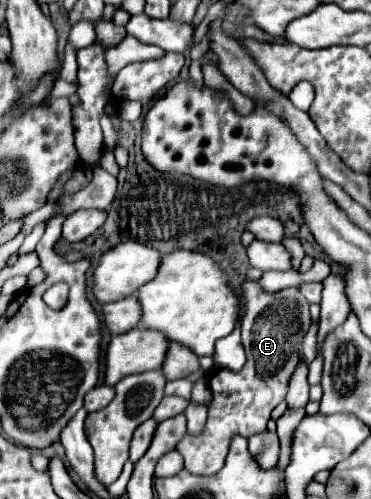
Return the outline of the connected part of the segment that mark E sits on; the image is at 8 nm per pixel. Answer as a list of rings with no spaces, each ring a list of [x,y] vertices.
[[[247,280],[243,284],[241,340],[247,352],[247,362],[239,372],[219,368],[211,376],[209,384],[213,390],[213,402],[209,406],[205,430],[199,436],[185,434],[177,444],[177,452],[185,458],[185,468],[191,474],[217,474],[225,464],[225,456],[233,436],[249,438],[251,434],[265,432],[273,408],[287,396],[287,382],[291,380],[291,374],[299,364],[301,344],[309,326],[309,302],[303,298],[299,288],[265,292],[259,282]]]

